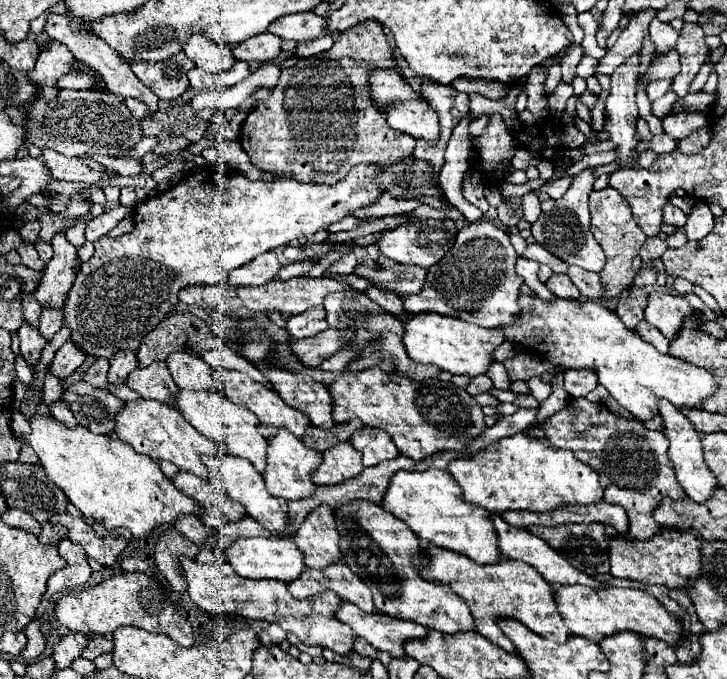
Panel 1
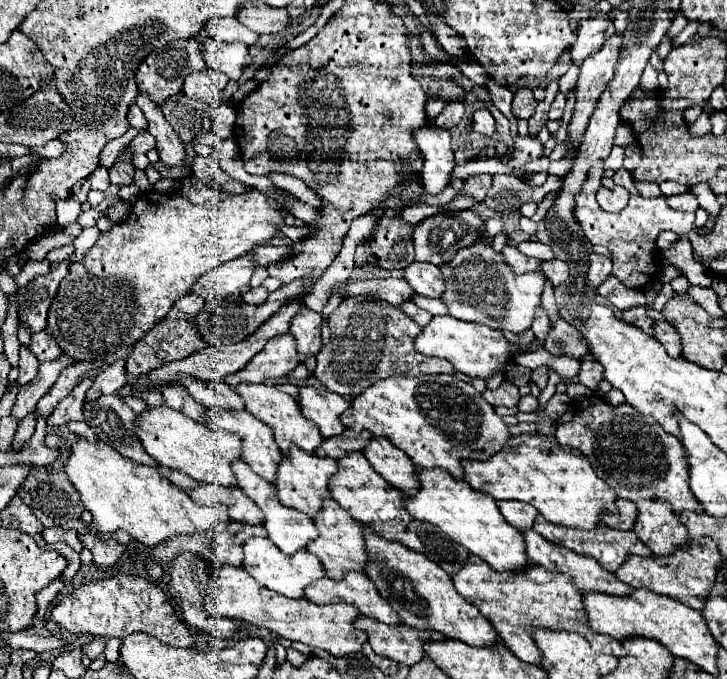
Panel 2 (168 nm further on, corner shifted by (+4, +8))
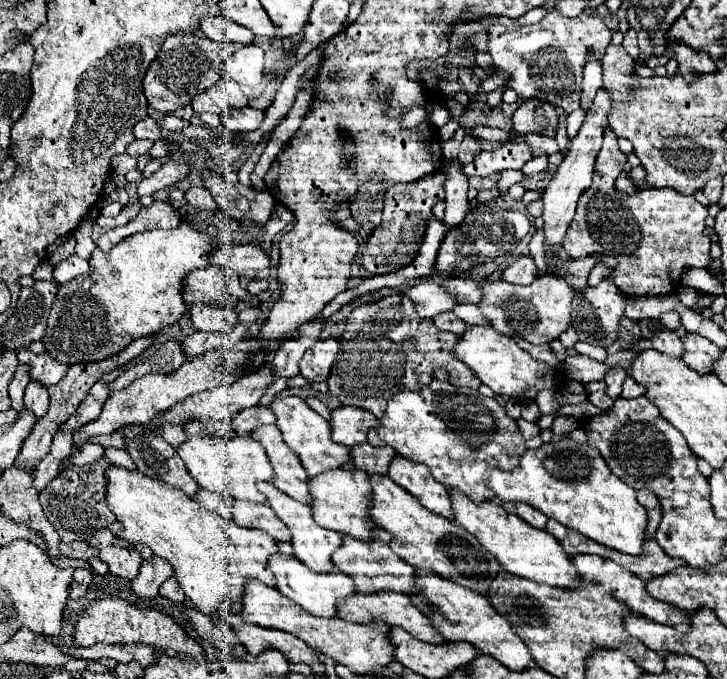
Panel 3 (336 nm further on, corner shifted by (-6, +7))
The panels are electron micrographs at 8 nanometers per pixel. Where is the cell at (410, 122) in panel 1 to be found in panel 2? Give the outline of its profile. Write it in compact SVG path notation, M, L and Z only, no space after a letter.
M432 119L418 129L412 129L412 137L422 155L422 179L428 193L440 193L450 183L454 169L454 151L450 151L450 131L436 127Z

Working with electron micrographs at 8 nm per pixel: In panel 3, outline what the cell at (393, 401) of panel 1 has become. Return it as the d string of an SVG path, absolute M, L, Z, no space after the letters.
M448 382L442 384L442 390L436 392L430 386L420 392L404 390L402 394L396 394L390 398L388 408L382 418L382 426L378 430L370 430L368 442L372 446L392 446L400 456L426 464L432 470L432 476L436 482L450 488L462 490L472 502L486 502L494 500L496 494L488 488L490 472L494 468L498 470L514 470L518 466L520 456L526 452L524 438L516 426L516 420L512 420L504 406L500 406L494 398L482 396L478 390L472 388L456 388Z

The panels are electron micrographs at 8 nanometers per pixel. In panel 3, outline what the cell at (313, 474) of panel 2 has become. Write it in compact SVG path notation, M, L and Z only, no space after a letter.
M328 470L326 474L320 474L318 478L312 478L308 482L310 494L314 498L312 510L314 510L314 520L328 530L340 532L340 534L350 534L362 542L374 540L374 528L376 522L370 516L370 506L372 506L372 486L370 486L370 476L362 470Z

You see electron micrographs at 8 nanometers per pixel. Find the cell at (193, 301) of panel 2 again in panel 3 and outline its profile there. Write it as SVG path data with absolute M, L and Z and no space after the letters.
M196 304L192 308L192 326L200 332L234 332L238 312L234 308L218 308L210 304Z

